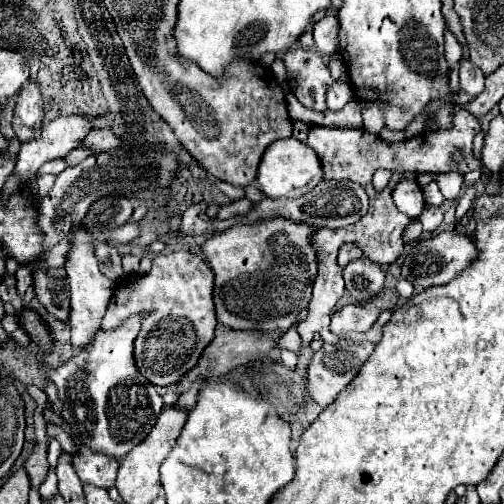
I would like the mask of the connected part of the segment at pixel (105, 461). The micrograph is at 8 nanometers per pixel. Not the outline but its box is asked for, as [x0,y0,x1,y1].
[73,447,119,489]

